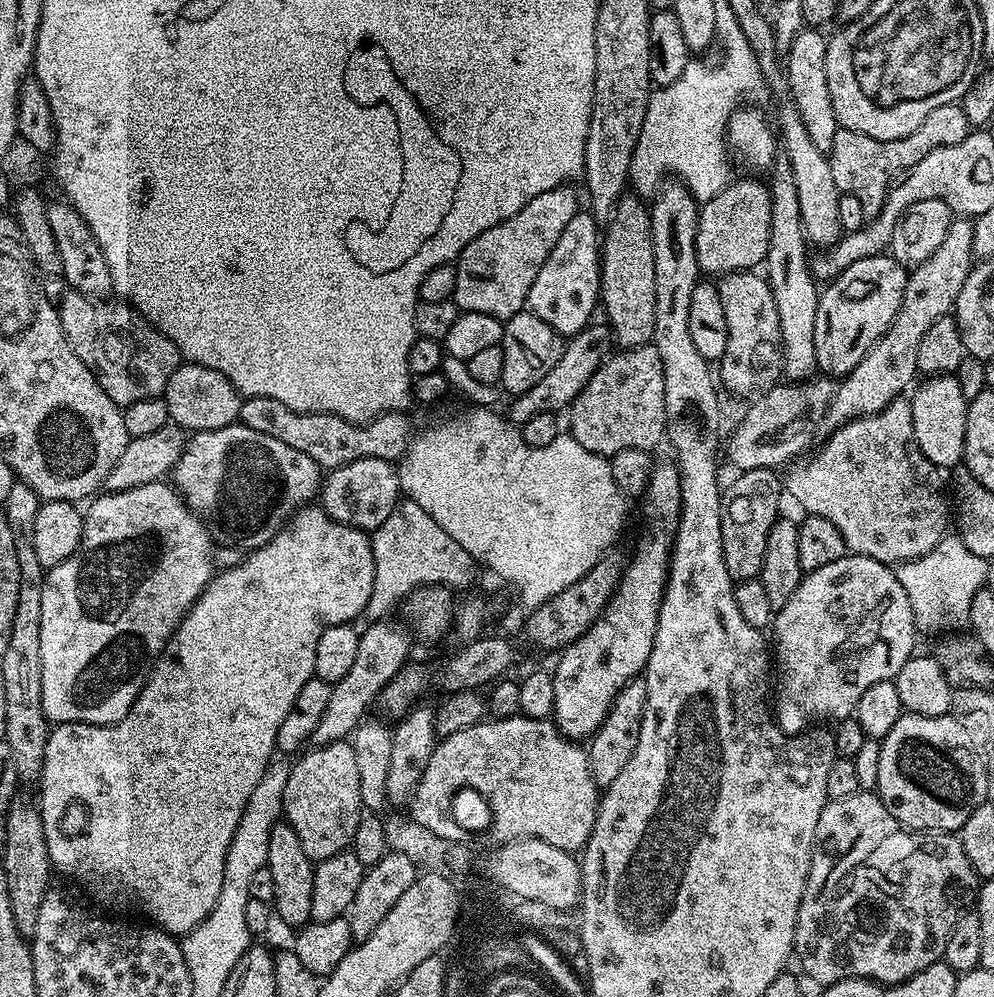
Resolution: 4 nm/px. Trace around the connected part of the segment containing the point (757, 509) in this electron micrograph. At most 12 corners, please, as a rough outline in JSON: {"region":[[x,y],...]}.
{"region":[[773,469],[739,473],[720,502],[733,581],[757,579],[778,518]]}

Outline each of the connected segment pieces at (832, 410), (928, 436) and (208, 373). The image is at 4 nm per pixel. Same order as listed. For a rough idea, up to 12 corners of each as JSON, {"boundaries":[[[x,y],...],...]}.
{"boundaries":[[[971,219],[907,273],[891,326],[836,384],[822,428],[882,411],[972,273]],[[955,375],[910,396],[914,438],[931,464],[964,458],[969,401]],[[181,363],[162,399],[189,433],[240,419],[242,396],[224,373]]]}

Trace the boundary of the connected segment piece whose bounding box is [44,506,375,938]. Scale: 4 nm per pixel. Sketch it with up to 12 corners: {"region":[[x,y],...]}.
{"region":[[299,508],[117,724],[49,731],[46,846],[183,938],[369,533]]}

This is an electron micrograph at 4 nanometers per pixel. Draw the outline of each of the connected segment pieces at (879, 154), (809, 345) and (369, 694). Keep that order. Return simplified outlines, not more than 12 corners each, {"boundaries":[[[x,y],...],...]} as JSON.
{"boundaries":[[[960,102],[930,110],[914,134],[839,127],[827,153],[841,193],[880,213],[897,177],[969,131]],[[771,169],[766,279],[778,306],[783,375],[817,371],[820,292],[794,170]],[[372,622],[332,685],[313,745],[347,741],[409,663],[409,633]]]}

